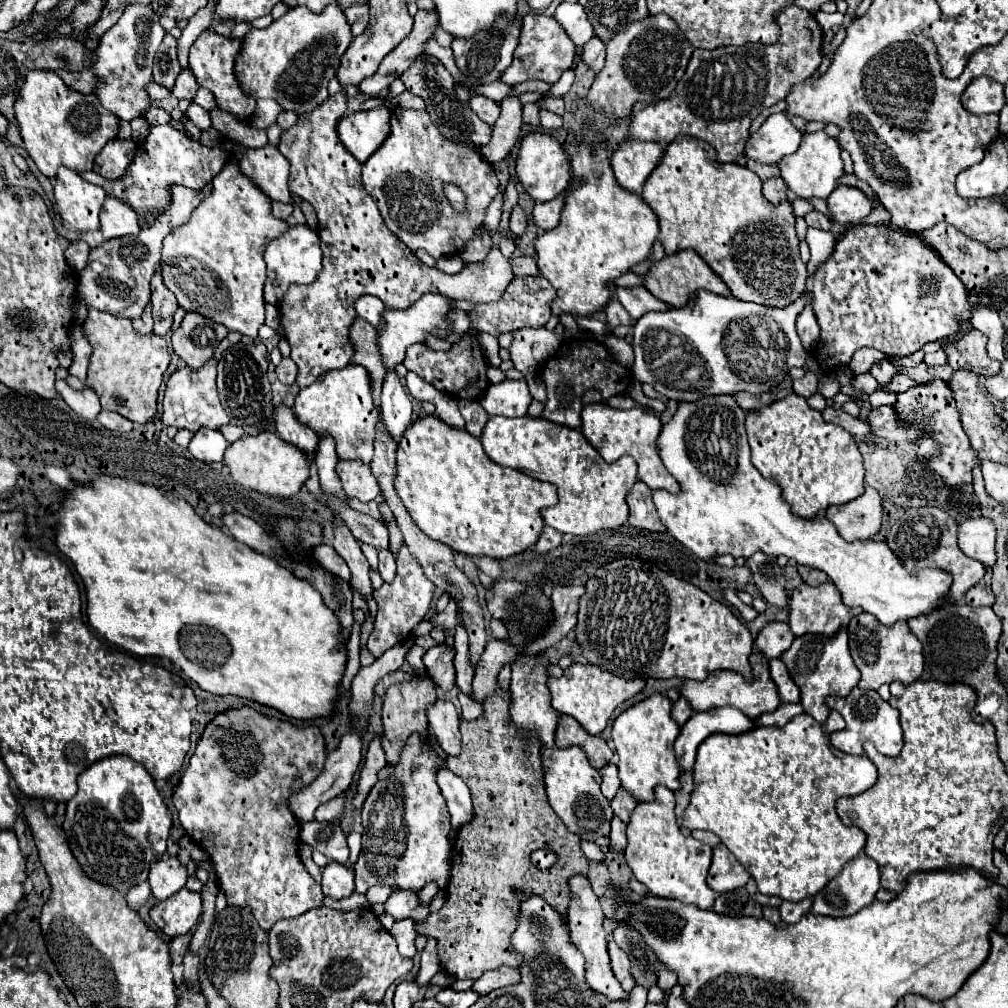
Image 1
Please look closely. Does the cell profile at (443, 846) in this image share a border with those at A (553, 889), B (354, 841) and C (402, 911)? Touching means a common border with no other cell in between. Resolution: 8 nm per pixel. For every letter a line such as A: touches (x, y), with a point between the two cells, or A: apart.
A: touches (450, 865)
B: touches (359, 851)
C: touches (405, 891)

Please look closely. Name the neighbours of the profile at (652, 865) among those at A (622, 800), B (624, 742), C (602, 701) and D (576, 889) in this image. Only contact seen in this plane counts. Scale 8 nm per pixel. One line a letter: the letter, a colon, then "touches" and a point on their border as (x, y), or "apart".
A: touches (631, 812)
B: touches (654, 794)
C: apart
D: apart

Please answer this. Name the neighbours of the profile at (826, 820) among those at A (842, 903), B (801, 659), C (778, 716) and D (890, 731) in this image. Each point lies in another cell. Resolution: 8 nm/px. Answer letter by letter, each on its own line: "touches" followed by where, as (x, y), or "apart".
A: touches (837, 873)
B: touches (815, 719)
C: touches (777, 725)
D: touches (836, 731)

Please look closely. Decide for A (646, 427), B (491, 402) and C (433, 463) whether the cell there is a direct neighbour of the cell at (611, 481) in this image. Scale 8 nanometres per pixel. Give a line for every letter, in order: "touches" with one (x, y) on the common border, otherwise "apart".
A: touches (614, 460)
B: touches (508, 417)
C: touches (525, 474)

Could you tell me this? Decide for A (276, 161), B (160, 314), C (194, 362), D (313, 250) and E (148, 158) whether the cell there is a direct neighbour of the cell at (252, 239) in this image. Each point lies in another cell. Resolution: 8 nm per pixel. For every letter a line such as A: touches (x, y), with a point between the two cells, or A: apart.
A: touches (252, 182)
B: touches (168, 288)
C: touches (209, 319)
D: touches (266, 264)
E: touches (220, 170)

